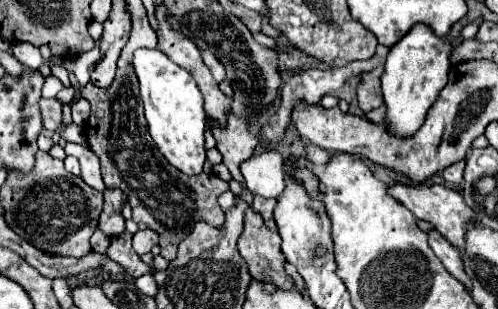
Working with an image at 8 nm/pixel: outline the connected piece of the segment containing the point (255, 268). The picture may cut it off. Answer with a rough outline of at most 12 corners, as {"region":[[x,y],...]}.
{"region":[[252,207],[238,251],[254,279],[294,289],[280,235]]}

